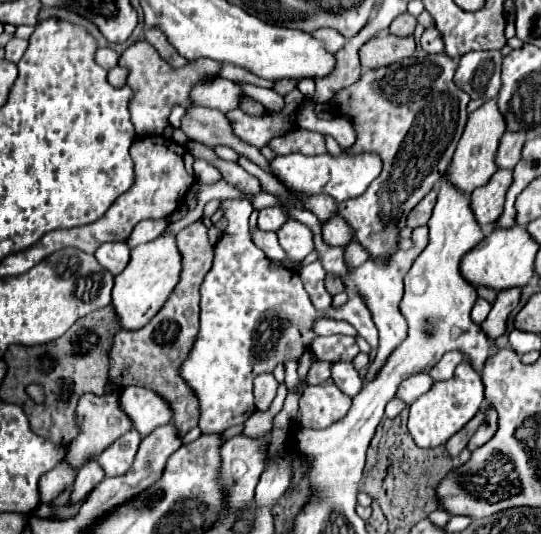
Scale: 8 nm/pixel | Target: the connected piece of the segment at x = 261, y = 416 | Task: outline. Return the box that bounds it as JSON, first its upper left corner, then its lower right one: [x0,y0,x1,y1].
[242,384,288,438]

